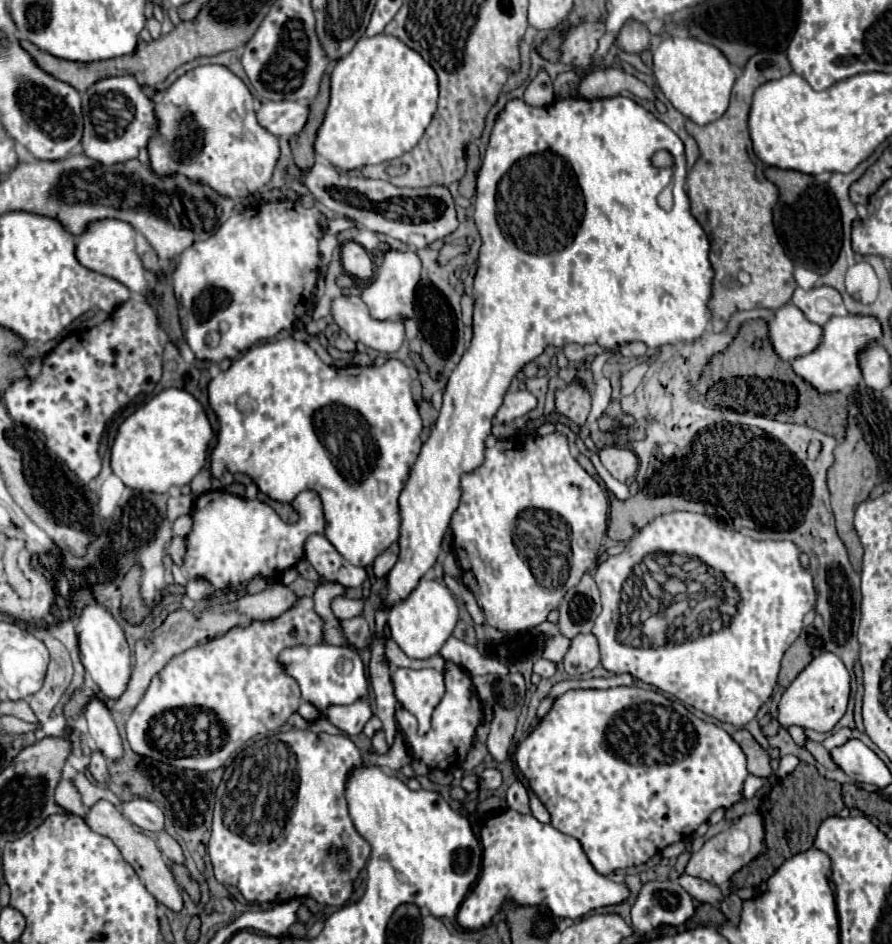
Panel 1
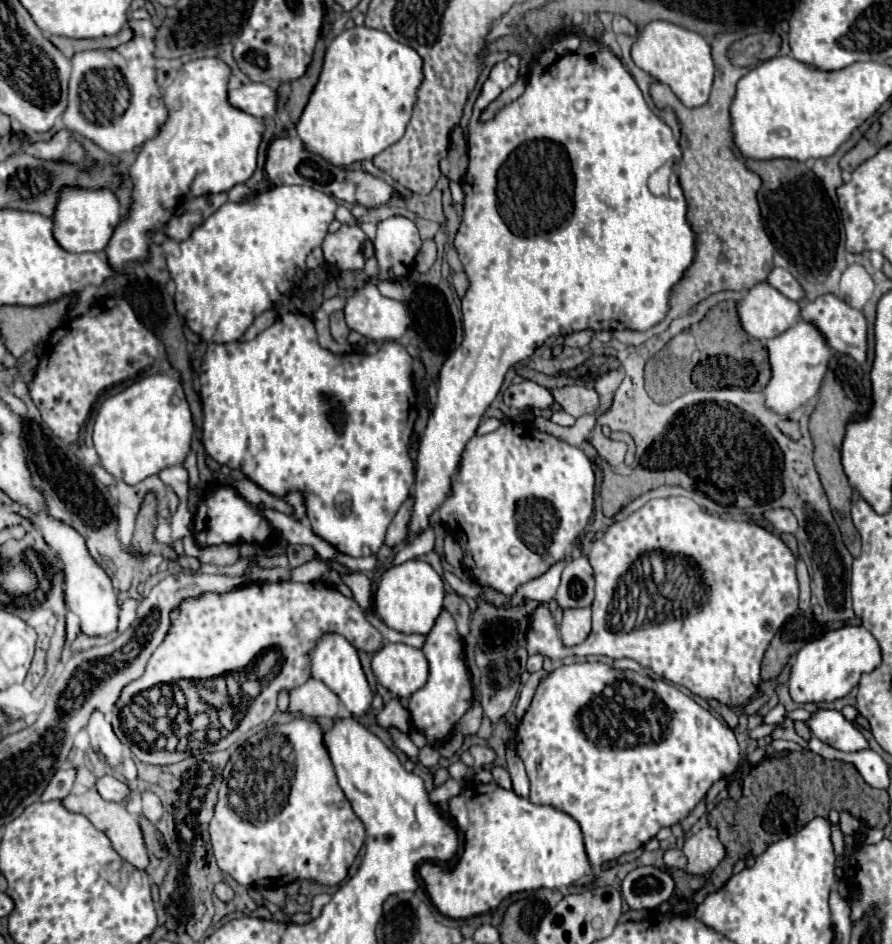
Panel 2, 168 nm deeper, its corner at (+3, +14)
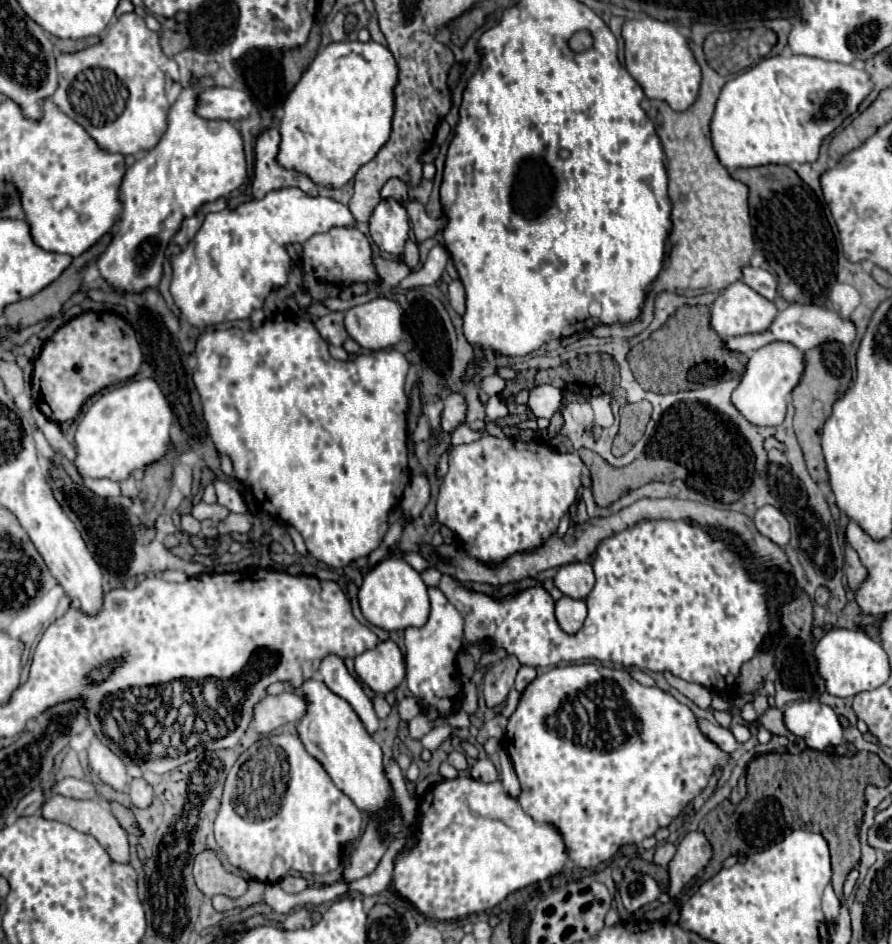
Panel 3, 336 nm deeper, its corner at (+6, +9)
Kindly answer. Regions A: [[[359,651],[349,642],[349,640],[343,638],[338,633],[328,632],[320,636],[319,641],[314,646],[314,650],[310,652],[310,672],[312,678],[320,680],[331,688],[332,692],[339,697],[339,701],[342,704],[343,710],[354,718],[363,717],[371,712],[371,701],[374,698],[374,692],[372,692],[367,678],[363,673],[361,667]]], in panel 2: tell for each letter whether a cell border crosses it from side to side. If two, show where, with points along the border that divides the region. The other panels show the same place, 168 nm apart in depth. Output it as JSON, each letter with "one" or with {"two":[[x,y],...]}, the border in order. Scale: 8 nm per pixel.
{"A":"one"}

